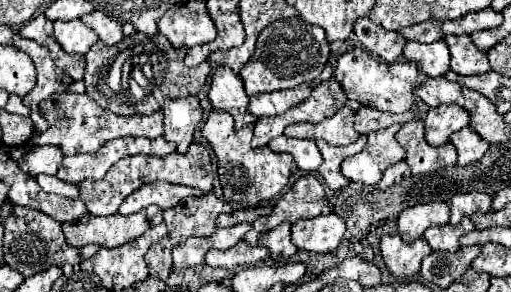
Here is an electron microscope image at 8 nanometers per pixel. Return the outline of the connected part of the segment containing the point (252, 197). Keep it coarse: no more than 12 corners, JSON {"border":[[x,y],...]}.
{"border":[[212,112],[202,136],[224,200],[256,208],[288,186],[294,158],[254,150],[254,126]]}

